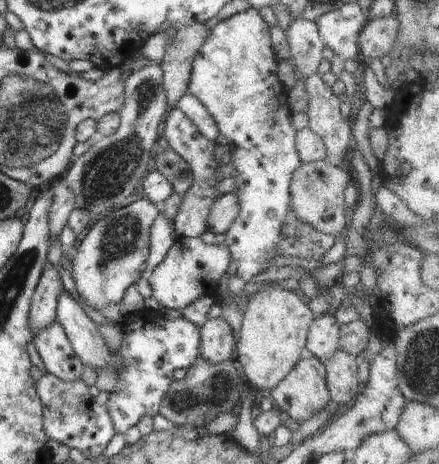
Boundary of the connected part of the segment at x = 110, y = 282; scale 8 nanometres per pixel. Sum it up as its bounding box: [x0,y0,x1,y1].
[70,198,160,312]

